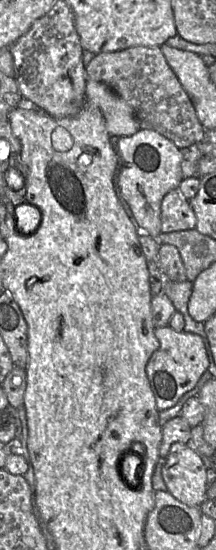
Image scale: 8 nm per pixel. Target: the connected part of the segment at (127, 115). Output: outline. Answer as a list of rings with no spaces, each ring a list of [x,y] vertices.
[[[86,82],[86,102],[100,109],[110,136],[131,136],[141,130],[132,107],[103,83]]]

